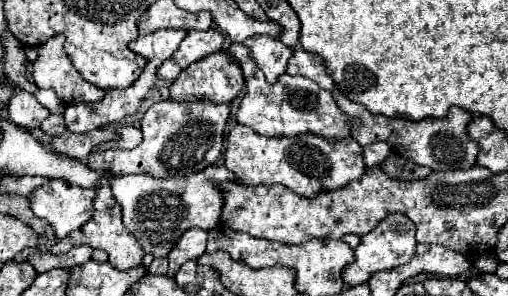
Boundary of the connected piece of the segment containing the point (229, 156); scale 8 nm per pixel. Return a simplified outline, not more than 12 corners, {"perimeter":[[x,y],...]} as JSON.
{"perimeter":[[237,125],[225,167],[241,185],[303,197],[365,171],[359,143],[261,137]]}

